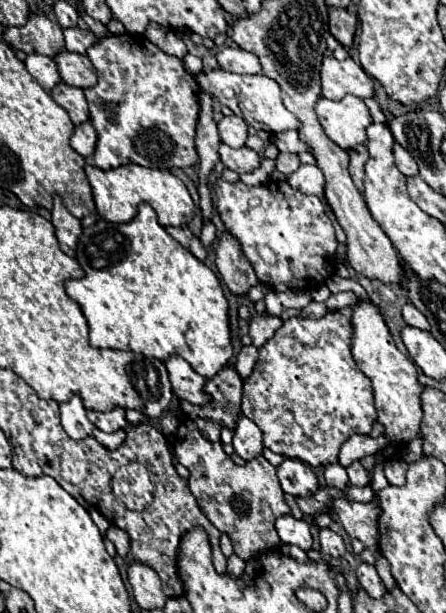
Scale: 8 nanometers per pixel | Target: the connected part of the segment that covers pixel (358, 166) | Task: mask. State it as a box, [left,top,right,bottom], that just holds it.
[349,151,369,193]

